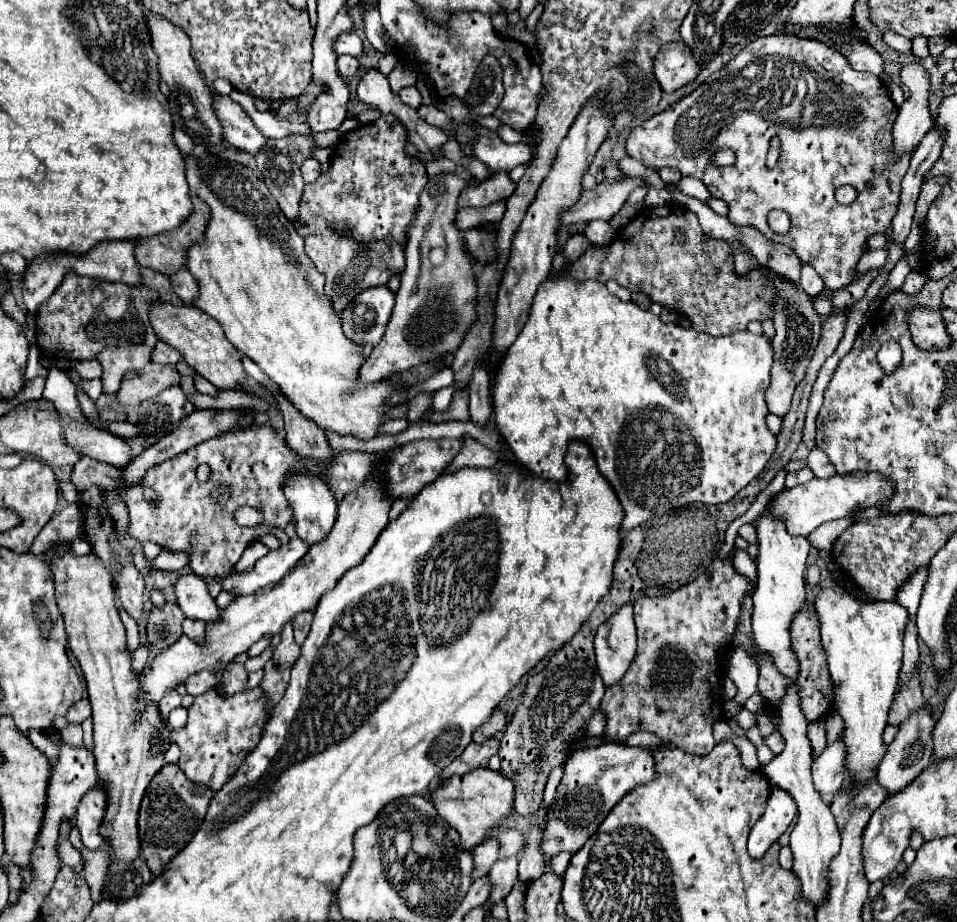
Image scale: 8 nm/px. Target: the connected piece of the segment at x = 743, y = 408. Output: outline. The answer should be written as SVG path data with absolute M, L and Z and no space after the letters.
M550 276L536 292L536 300L530 310L530 318L522 332L518 334L516 342L508 348L502 364L498 366L498 372L494 376L492 386L492 404L494 404L494 424L498 426L500 434L512 448L514 456L528 466L534 474L542 474L548 480L554 482L568 482L568 468L564 464L566 448L572 440L584 442L598 464L598 470L606 476L606 480L612 484L618 500L624 508L624 520L620 524L622 530L638 528L646 524L652 516L666 514L670 510L682 508L686 504L702 502L706 506L710 504L722 504L728 502L740 492L752 478L756 478L766 462L770 460L774 448L776 448L776 436L766 426L768 408L764 402L764 392L770 386L770 368L772 368L772 344L766 336L756 336L752 332L734 332L730 336L710 336L704 332L696 332L694 328L682 328L678 324L664 324L658 316L654 316L650 310L638 308L634 302L622 302L616 296L612 296L604 284L598 284L594 280L576 282L572 278L554 278Z

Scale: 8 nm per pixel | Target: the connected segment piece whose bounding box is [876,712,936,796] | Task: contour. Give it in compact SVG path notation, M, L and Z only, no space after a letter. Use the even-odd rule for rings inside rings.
M914 712L906 722L902 722L900 732L896 734L894 742L888 746L886 756L882 758L882 764L878 768L878 784L884 786L884 790L888 792L888 796L900 792L902 788L906 788L908 784L912 784L918 774L924 772L924 768L928 768L932 764L932 738L930 732L934 728L934 720L928 712Z

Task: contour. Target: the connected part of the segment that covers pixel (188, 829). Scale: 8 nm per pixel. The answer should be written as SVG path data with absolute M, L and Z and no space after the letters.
M164 764L162 770L152 778L140 806L138 830L142 842L140 854L154 876L160 876L166 864L194 838L202 826L212 798L214 792L210 792L210 788L202 788L202 784L190 782L176 764Z

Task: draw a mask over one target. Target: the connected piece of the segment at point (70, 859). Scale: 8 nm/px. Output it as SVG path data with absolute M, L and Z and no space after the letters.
M62 820L60 824L60 836L58 836L58 858L64 866L72 866L74 872L82 872L84 870L84 858L82 854L70 844L68 840L68 834L70 834L72 826L70 826L70 820Z

